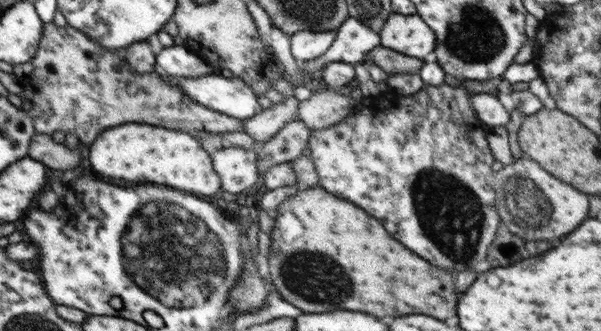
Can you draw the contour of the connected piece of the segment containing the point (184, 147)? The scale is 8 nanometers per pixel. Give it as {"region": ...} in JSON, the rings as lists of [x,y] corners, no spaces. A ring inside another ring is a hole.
{"region":[[[125,123],[121,127],[113,127],[103,131],[89,146],[89,161],[95,173],[105,177],[125,179],[125,181],[149,181],[149,183],[163,183],[183,191],[193,191],[195,195],[213,195],[221,190],[221,180],[212,165],[211,156],[201,149],[197,137],[181,131],[169,131],[165,127],[151,127],[143,123]]]}

